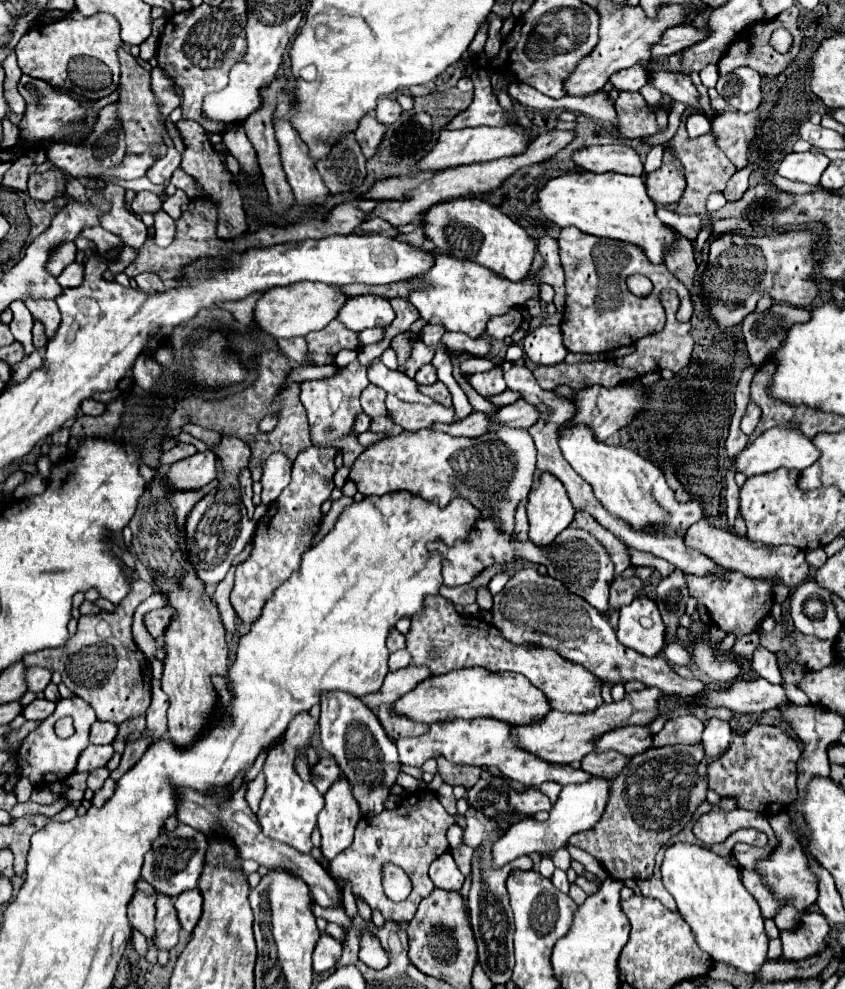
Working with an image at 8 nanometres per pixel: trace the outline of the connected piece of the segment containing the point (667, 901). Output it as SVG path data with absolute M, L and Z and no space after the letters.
M658 852L656 854L655 859L655 868L651 879L640 880L638 882L638 888L642 890L642 894L644 896L648 896L648 898L656 898L656 900L660 900L668 910L677 910L677 905L674 900L672 900L672 896L666 892L666 888L664 888L661 878L661 864L664 858L665 852Z

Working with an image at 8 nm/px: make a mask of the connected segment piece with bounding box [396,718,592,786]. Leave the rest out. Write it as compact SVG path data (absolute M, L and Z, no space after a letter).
M476 718L476 720L454 720L454 722L440 722L432 724L428 734L418 738L400 738L396 740L400 762L404 766L422 766L428 758L444 756L454 764L472 764L482 768L498 768L502 776L516 780L524 786L540 786L544 780L554 780L562 786L566 784L582 784L590 780L592 774L576 770L568 764L550 764L542 758L532 756L524 748L518 748L510 740L510 726L508 722L492 720L492 718Z

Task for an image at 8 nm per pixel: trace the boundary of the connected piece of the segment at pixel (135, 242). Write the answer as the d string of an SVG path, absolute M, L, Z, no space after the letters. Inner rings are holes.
M108 184L108 188L104 190L104 196L100 200L108 200L110 210L102 216L100 226L110 230L112 234L122 236L126 246L132 246L134 250L138 250L146 242L148 228L144 226L144 222L136 214L132 214L126 208L124 196L126 196L126 188L116 186L116 184Z

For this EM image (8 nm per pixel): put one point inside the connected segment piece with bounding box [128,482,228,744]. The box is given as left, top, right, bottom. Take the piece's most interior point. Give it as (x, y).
(195, 642)

